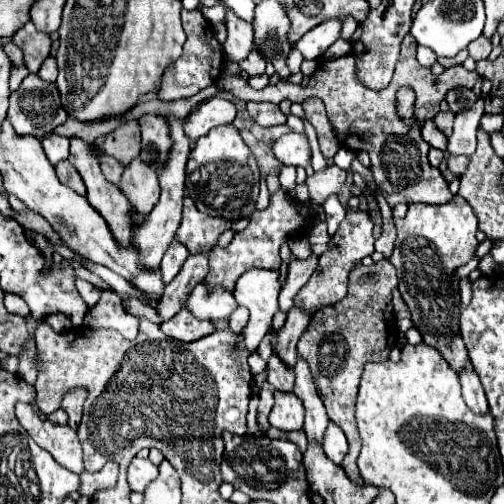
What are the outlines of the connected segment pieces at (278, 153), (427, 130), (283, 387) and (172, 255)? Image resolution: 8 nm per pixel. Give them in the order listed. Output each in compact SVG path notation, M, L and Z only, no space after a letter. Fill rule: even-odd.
M287 133L279 137L273 145L273 153L283 165L305 169L309 169L311 165L311 147L305 133Z
M427 121L427 123L423 125L421 135L423 135L423 139L425 139L431 147L441 149L441 151L445 151L445 149L447 149L447 137L437 129L437 125L435 125L433 121Z
M271 355L267 361L267 381L279 391L293 391L295 371L285 363L281 363L277 355Z
M173 239L173 243L169 245L169 249L165 251L163 255L163 261L161 261L161 275L163 275L163 281L169 283L181 269L183 261L187 259L189 251L183 247L183 243L179 243L177 239Z

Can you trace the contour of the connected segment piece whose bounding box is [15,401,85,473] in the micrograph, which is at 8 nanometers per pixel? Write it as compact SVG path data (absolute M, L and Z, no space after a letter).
M21 401L15 405L15 415L23 429L33 437L33 441L49 451L59 465L73 473L83 473L83 451L75 429L71 429L69 425L41 421L33 407Z

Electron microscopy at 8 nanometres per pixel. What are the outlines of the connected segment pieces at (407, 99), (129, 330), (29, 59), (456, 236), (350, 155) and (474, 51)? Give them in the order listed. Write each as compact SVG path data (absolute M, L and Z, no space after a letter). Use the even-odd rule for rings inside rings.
M399 89L397 93L397 99L399 99L399 115L407 121L413 119L413 113L411 113L411 105L413 105L413 91L411 89Z
M103 291L99 303L87 311L83 325L91 327L91 329L111 327L111 329L117 329L127 339L135 339L139 333L137 317L129 315L123 309L119 295L115 295L113 291Z
M31 21L25 23L25 27L21 27L13 35L13 43L23 49L25 65L31 73L39 71L41 63L49 57L49 51L51 51L51 37L47 33L37 31Z
M455 195L445 205L411 203L403 219L393 219L397 229L395 249L389 257L397 269L399 291L409 305L413 321L423 335L423 343L437 349L451 369L461 371L467 363L467 349L459 337L459 281L453 279L457 267L465 265L477 247L477 219L471 205Z
M341 147L333 159L335 159L335 163L337 163L343 171L349 171L349 169L351 169L351 163L353 163L353 159L355 159L355 153L349 151L349 149L345 149L345 147Z
M483 35L479 39L475 39L471 45L469 45L469 55L473 61L481 61L481 59L487 59L491 53L491 41L485 39Z

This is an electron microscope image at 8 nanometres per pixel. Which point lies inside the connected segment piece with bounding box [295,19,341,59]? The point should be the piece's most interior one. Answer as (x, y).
(313, 45)

